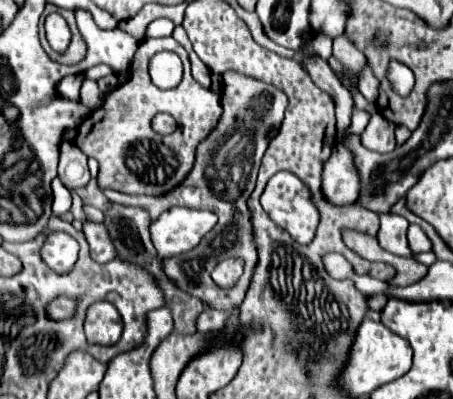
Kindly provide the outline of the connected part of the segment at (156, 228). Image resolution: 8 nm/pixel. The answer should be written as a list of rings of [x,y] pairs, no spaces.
[[[170,208],[150,226],[152,242],[160,260],[194,250],[200,240],[216,226],[218,218],[210,210]]]

